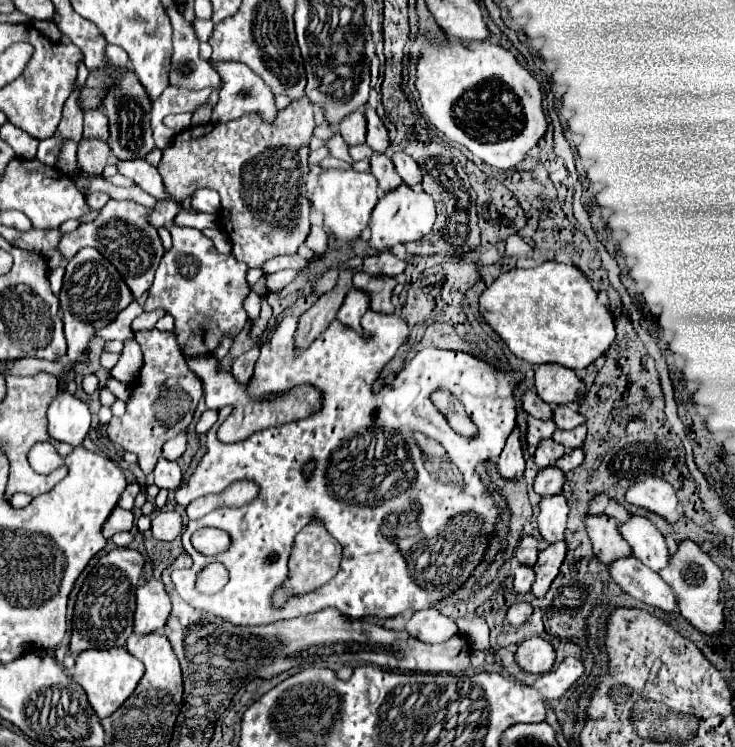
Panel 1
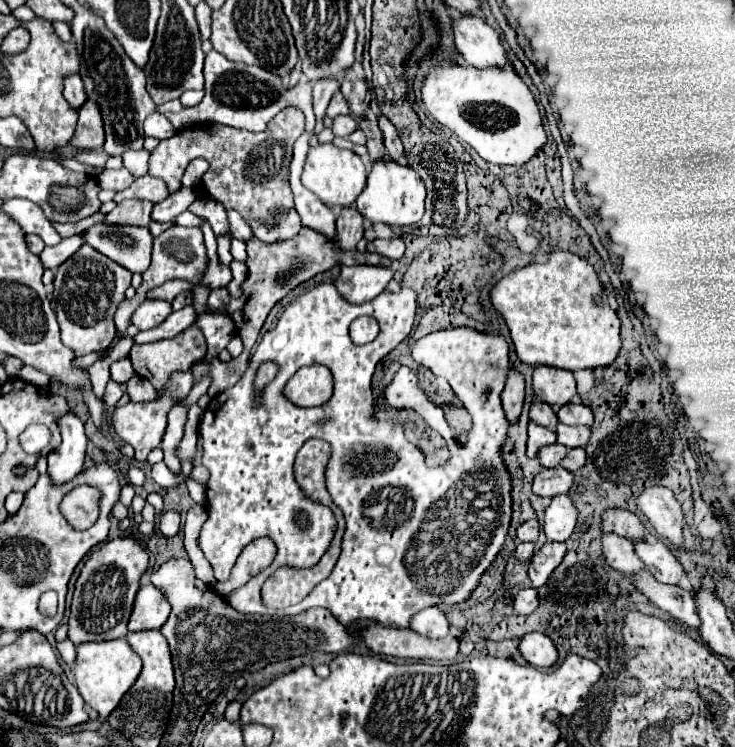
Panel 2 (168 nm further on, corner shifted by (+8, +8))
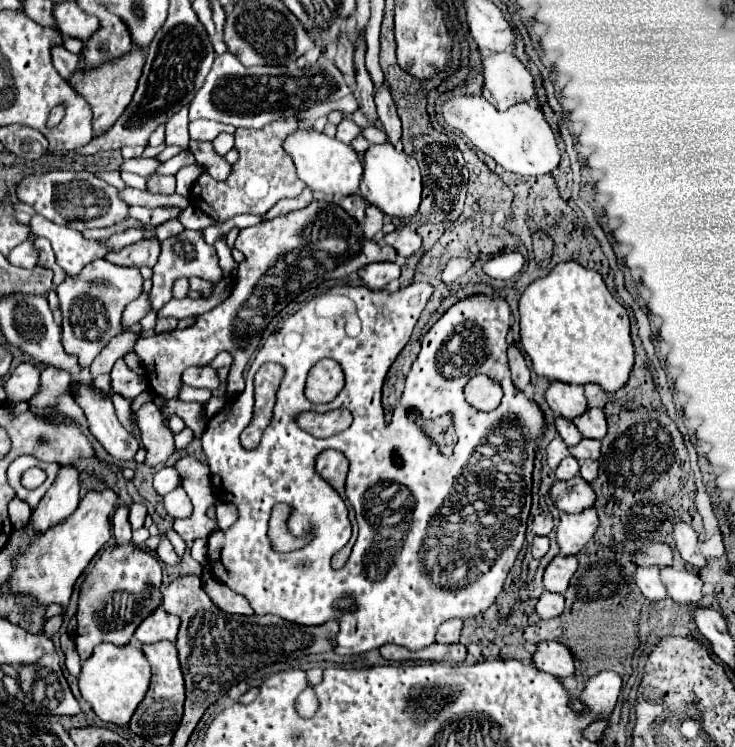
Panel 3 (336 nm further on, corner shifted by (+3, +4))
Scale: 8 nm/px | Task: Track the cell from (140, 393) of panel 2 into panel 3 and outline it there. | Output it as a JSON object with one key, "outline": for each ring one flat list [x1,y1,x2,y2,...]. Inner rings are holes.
{"outline":[[167,400,163,402,163,412,165,418,171,418,173,415,181,417,186,426,189,427,196,439,200,439,205,426,208,422,208,417,205,414,205,406,197,402,183,402,180,400]]}

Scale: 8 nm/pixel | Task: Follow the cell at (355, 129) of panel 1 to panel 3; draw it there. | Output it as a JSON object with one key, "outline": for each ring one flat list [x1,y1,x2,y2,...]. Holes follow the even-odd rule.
{"outline":[[341,120,341,124,337,126,337,140,345,142,345,144,351,144,353,138,357,138,361,132,361,128,349,120]]}

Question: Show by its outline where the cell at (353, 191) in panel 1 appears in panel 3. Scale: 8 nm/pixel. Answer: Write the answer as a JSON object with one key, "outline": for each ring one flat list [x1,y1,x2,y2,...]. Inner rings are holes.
{"outline":[[311,128,311,130,297,130,293,136,289,136,285,140,285,150,291,154,295,162,297,176,313,192,321,192,327,196,341,196,341,198,357,192,363,178,363,162,351,146,335,138,327,138,323,132,315,132]]}

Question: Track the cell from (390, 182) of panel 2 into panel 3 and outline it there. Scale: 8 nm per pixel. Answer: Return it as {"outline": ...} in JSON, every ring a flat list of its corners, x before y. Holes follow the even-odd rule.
{"outline":[[379,144,369,146,369,150,363,156,365,172,361,180,359,194,373,206,377,206,383,214,395,216,395,218,409,218,419,212,421,206,421,170,415,162,415,158,407,156,405,152,393,148,393,144]]}

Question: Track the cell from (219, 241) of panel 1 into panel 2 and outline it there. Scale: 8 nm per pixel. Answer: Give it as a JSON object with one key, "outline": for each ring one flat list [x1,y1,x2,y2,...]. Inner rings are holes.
{"outline":[[182,212,178,218,176,218,176,224,180,224,180,226,196,226,196,228,200,228,202,224,204,224,204,220,202,218,198,218,196,214,192,214,192,212]]}

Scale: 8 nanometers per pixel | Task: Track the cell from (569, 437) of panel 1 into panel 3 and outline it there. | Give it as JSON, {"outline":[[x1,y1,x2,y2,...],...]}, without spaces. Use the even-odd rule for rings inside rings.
{"outline":[[583,438,579,444,569,446,569,452,571,452,577,460,585,460,585,458,597,458,597,456,599,456,599,448,601,448,601,442,599,442,599,440]]}

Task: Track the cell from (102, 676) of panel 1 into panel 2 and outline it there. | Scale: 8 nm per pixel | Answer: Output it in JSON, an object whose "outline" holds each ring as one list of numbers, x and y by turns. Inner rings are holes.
{"outline":[[118,638,110,642,86,642,76,648,76,662,74,662,76,686,84,702,104,718,120,704,122,696,136,682,140,670,142,670,142,660,130,648,126,638]]}

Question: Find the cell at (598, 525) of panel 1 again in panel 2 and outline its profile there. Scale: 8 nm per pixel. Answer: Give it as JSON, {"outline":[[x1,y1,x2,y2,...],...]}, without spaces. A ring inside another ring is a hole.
{"outline":[[604,534,602,546,604,546,604,558,614,570,626,576,636,576,638,572,644,570,644,562,636,556,630,540,620,538,616,534]]}

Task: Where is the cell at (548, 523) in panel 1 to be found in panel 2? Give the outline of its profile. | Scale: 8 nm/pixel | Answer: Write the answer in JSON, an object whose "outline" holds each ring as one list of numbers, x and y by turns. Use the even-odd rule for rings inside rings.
{"outline":[[556,496,546,508,544,532,550,542,566,542,576,528,578,512,570,496]]}

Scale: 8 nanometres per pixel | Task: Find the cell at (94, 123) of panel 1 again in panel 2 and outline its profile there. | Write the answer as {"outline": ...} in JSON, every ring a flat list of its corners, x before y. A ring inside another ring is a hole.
{"outline":[[72,74,72,76,64,76,64,98,74,106,80,108,86,102,86,92,84,92,84,84,80,80,80,74]]}

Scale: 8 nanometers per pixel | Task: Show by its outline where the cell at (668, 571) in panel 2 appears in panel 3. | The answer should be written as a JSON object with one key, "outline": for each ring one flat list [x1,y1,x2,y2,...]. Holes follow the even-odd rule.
{"outline":[[675,564,665,566,661,568,661,580,667,588,669,598,673,598,679,604,691,606,691,604,699,604,699,600,703,598,701,578,685,568,677,568]]}

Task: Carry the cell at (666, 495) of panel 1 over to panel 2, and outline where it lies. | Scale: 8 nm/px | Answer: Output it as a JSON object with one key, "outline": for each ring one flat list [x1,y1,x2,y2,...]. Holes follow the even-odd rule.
{"outline":[[664,486,646,488,636,498,636,504,642,510,642,514,648,516,650,524,660,536,670,540,678,548,684,546,684,536,682,536,684,516,682,516,680,502,674,498,672,490]]}

